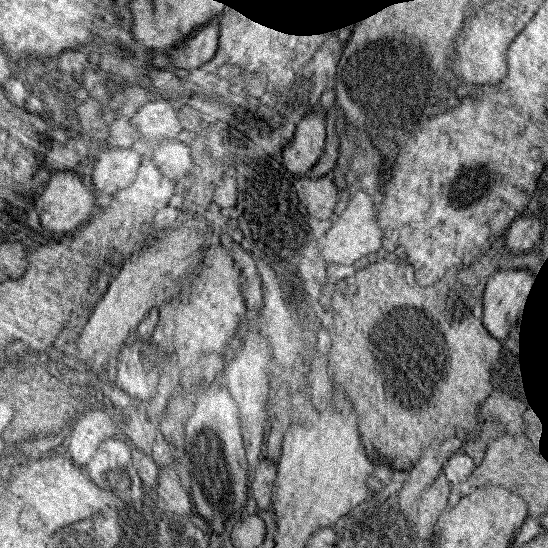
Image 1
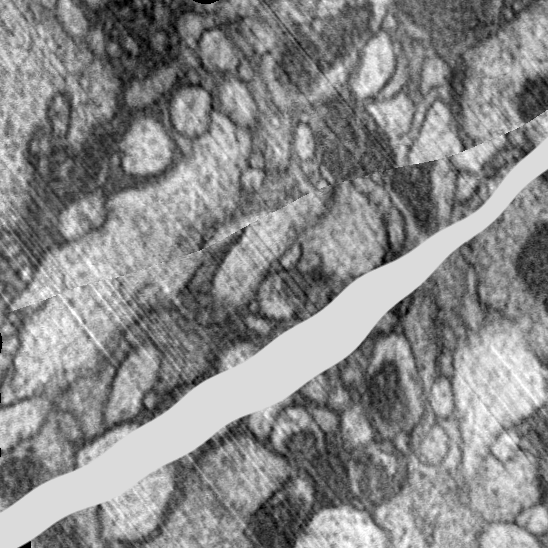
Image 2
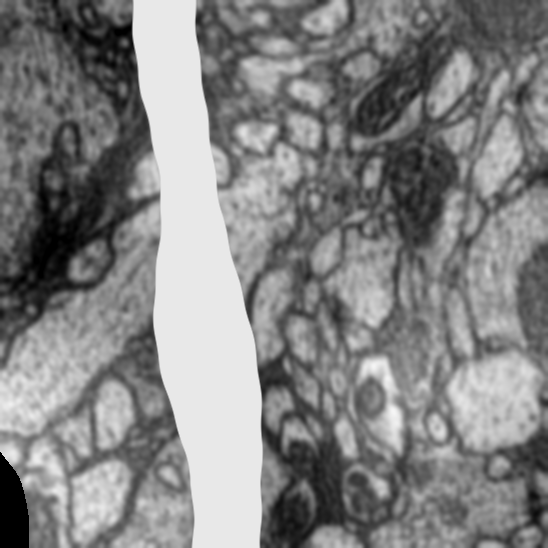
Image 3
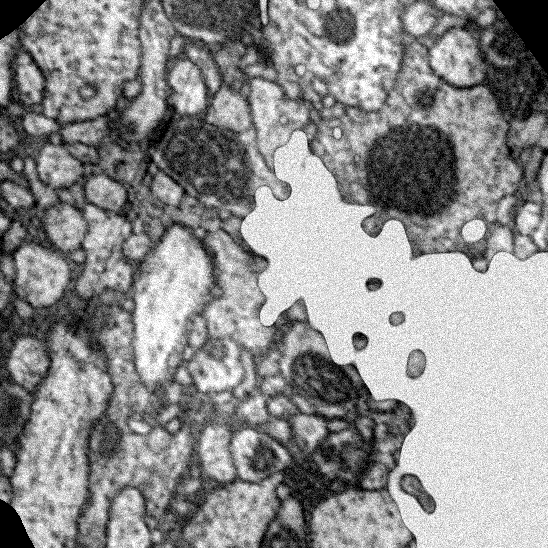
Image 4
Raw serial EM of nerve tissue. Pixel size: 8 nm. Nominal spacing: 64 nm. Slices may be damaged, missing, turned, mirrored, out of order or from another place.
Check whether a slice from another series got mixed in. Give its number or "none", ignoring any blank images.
none

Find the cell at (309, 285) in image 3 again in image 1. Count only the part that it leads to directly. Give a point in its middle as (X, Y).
(146, 330)

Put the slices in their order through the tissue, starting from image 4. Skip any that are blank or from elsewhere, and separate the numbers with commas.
4, 1, 2, 3

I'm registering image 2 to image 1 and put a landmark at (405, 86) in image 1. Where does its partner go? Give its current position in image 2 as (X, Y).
(464, 9)

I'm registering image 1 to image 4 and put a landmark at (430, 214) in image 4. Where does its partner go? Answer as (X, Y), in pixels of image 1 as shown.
(397, 397)

